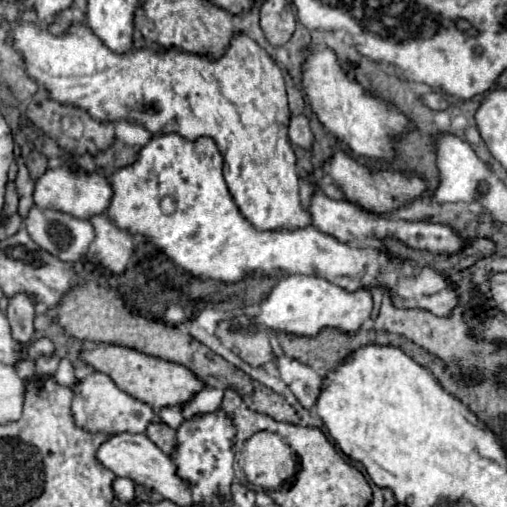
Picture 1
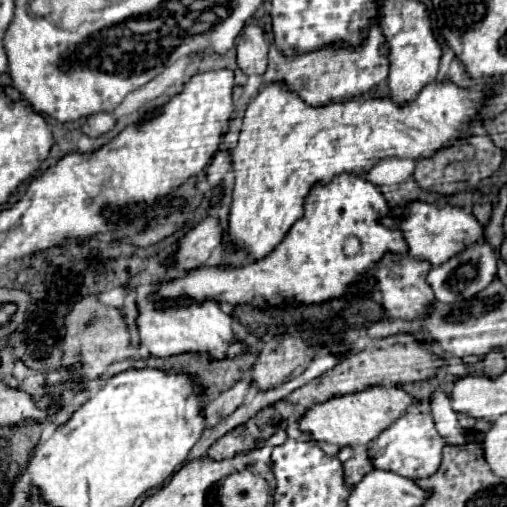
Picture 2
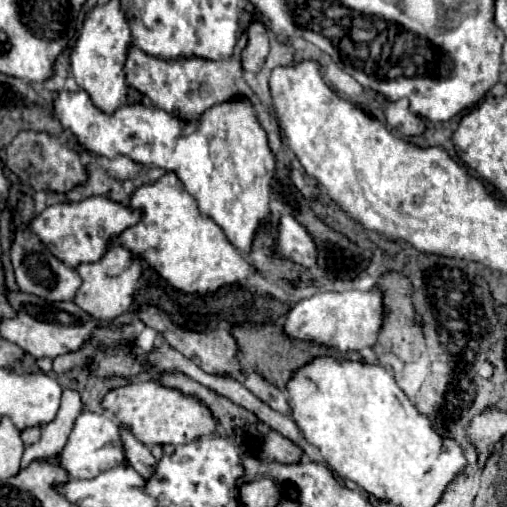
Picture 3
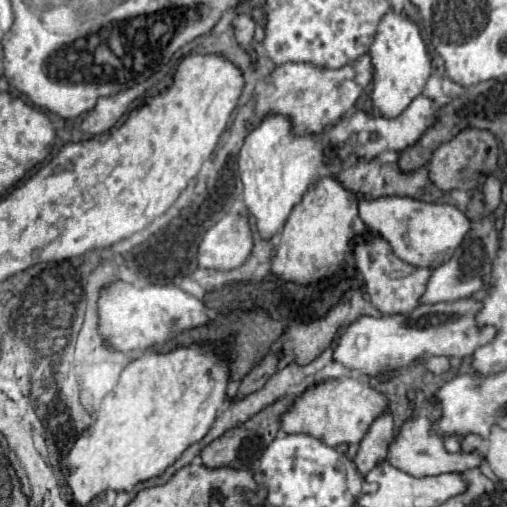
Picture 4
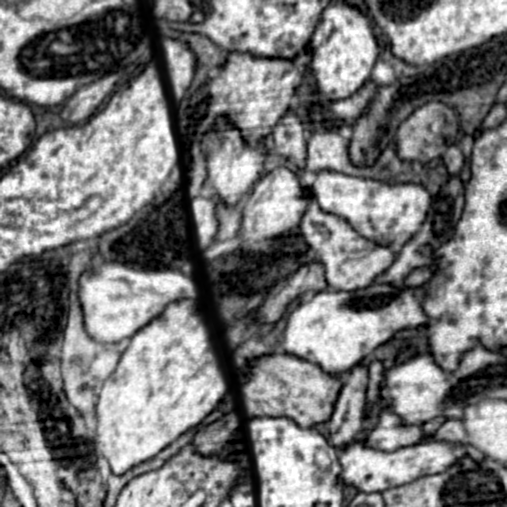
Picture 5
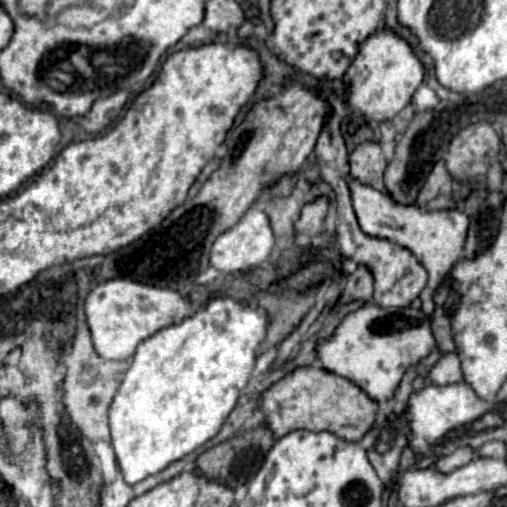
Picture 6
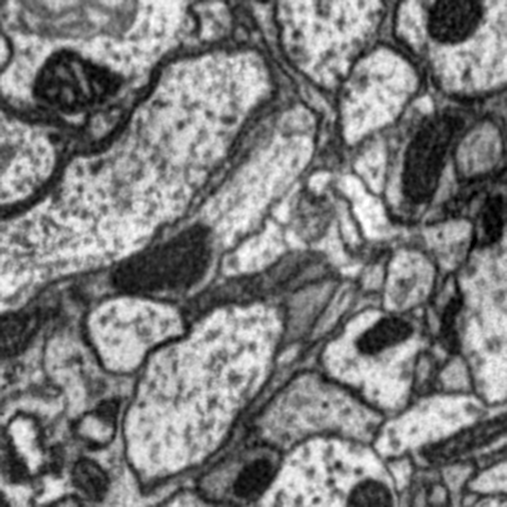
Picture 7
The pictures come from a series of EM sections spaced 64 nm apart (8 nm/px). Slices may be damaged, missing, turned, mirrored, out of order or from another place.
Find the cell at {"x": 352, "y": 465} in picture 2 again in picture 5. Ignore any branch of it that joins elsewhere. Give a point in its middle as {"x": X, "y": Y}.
{"x": 347, "y": 421}

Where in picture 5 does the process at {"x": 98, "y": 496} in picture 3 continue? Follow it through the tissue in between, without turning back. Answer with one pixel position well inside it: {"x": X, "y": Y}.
{"x": 369, "y": 471}

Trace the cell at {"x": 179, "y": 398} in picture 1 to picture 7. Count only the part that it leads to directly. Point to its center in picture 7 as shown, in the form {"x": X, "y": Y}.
{"x": 310, "y": 407}

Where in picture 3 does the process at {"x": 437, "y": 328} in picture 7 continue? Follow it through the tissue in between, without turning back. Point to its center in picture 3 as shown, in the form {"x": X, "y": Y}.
{"x": 78, "y": 233}

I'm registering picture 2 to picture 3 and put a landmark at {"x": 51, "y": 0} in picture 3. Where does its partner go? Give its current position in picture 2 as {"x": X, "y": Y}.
{"x": 455, "y": 0}

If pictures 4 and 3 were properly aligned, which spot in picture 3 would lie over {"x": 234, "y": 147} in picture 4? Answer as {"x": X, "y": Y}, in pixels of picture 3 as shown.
{"x": 272, "y": 147}

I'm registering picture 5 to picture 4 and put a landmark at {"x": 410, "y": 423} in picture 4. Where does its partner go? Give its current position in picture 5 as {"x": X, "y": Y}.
{"x": 379, "y": 401}

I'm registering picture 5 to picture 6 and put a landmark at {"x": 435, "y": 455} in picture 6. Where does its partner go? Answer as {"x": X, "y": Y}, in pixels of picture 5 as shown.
{"x": 398, "y": 435}

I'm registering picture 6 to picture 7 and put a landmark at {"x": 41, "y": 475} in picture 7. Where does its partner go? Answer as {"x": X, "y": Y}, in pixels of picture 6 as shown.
{"x": 27, "y": 458}

